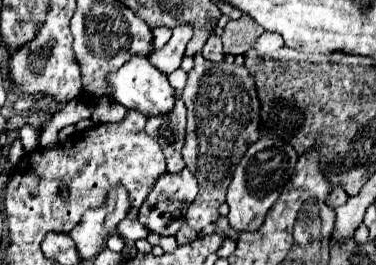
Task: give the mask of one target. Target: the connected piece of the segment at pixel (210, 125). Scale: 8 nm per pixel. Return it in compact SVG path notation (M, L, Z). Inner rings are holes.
M197 56L195 66L187 72L187 84L181 98L187 108L187 130L181 156L199 182L199 194L189 206L185 220L191 228L201 232L219 218L217 210L225 202L235 162L239 162L245 150L259 138L259 100L255 82L245 66L233 64L221 70L219 66L207 66L203 56Z

